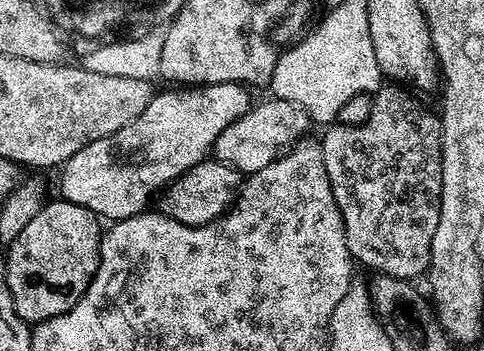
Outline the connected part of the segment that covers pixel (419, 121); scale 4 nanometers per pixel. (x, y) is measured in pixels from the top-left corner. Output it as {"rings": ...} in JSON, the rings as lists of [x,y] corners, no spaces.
{"rings":[[[384,85],[371,96],[372,108],[366,121],[356,126],[348,126],[342,122],[329,126],[328,131],[322,138],[320,148],[322,149],[322,161],[326,165],[326,177],[330,177],[330,189],[334,193],[334,201],[342,213],[344,222],[344,236],[348,242],[348,254],[352,256],[357,264],[365,263],[373,267],[373,272],[398,277],[409,281],[423,276],[431,268],[430,245],[434,241],[434,229],[438,229],[438,217],[440,216],[440,198],[442,197],[442,145],[440,144],[440,121],[435,114],[432,115],[411,95],[411,90],[400,85]]]}

